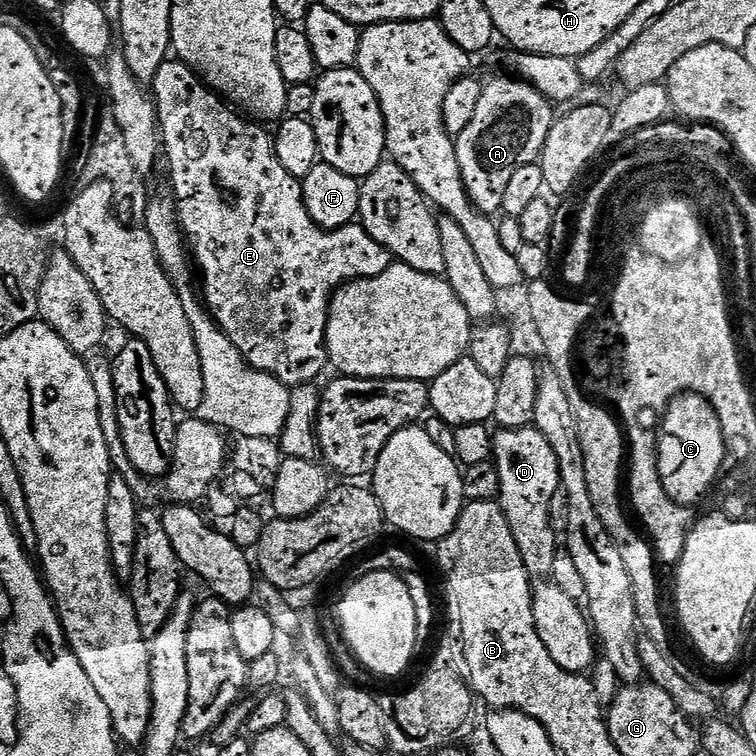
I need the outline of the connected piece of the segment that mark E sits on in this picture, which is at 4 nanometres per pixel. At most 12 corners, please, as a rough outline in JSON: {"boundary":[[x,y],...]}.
{"boundary":[[189,64],[150,81],[213,320],[289,386],[337,288],[393,267],[319,228],[273,133]]}

